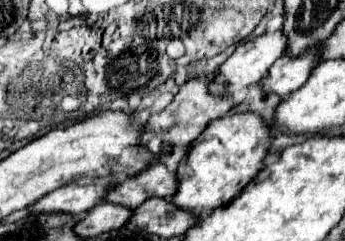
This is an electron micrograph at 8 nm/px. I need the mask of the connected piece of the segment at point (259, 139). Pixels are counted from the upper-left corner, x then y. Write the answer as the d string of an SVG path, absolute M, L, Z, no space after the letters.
M251 112L227 114L225 118L213 120L189 148L187 156L179 162L177 192L173 194L171 202L195 218L229 204L261 170L261 162L269 152L269 144L269 126Z

